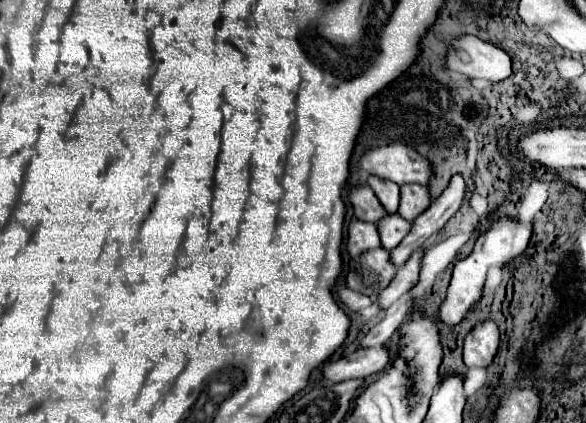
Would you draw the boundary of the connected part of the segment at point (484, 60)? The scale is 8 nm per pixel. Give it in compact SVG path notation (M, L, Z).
M459 37L453 41L447 67L451 71L463 73L469 79L487 79L487 81L503 81L511 75L511 59L509 55L477 37Z

